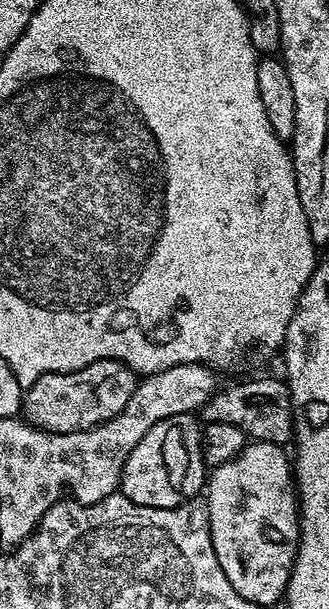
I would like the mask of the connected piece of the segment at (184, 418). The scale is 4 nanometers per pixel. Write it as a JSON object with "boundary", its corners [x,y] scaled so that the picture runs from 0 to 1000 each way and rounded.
{"boundary":[[[541,677],[532,683],[483,690],[386,749],[371,768],[365,811],[410,828],[474,837],[550,829],[550,810],[574,791],[574,772],[599,791],[620,793],[629,785],[629,767],[611,749],[614,704],[614,695],[584,678]]]}

